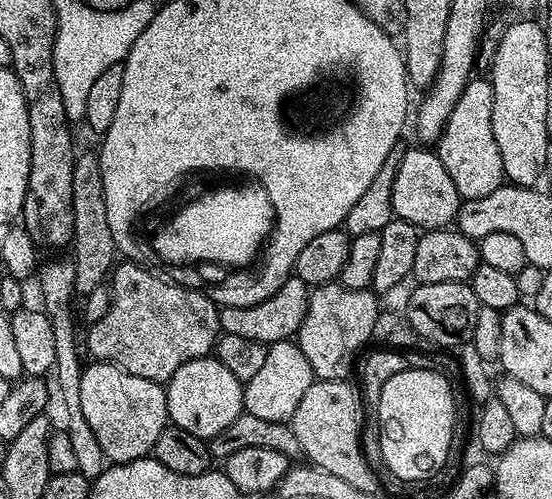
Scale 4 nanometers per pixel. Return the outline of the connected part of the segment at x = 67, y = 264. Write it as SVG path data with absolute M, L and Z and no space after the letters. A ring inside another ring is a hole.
M68 259L57 260L46 264L40 269L37 276L39 288L41 290L41 304L43 311L50 319L53 326L53 339L56 343L56 355L53 377L55 384L51 388L51 393L47 395L46 410L44 415L51 422L56 431L65 431L69 434L69 442L77 459L76 471L94 480L103 472L105 467L105 457L97 442L97 436L93 434L89 422L85 421L84 411L81 410L81 378L83 377L83 361L79 358L77 342L75 340L75 324L69 306L71 300L75 298L75 276L72 261Z

